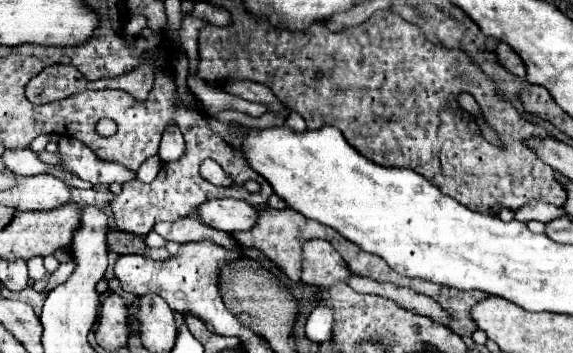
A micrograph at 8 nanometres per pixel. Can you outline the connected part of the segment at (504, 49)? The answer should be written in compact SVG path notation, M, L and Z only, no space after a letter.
M504 42L498 44L498 48L496 48L496 60L506 70L510 70L510 74L514 74L514 76L526 76L524 62L520 60L520 56L508 44L504 44Z

